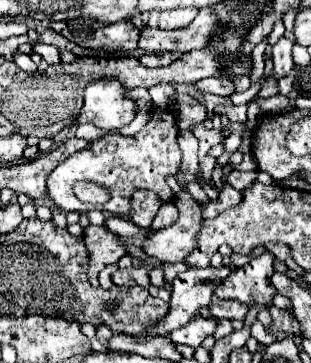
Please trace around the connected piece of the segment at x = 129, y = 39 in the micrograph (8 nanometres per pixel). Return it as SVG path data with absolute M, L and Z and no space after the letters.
M67 20L53 22L51 28L81 48L123 52L123 56L131 56L139 42L139 30L127 20L117 24L95 24L95 20Z

